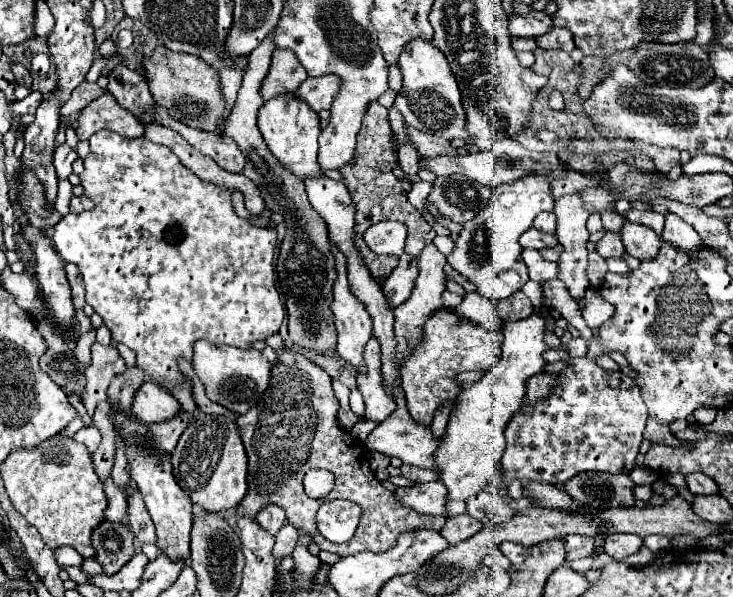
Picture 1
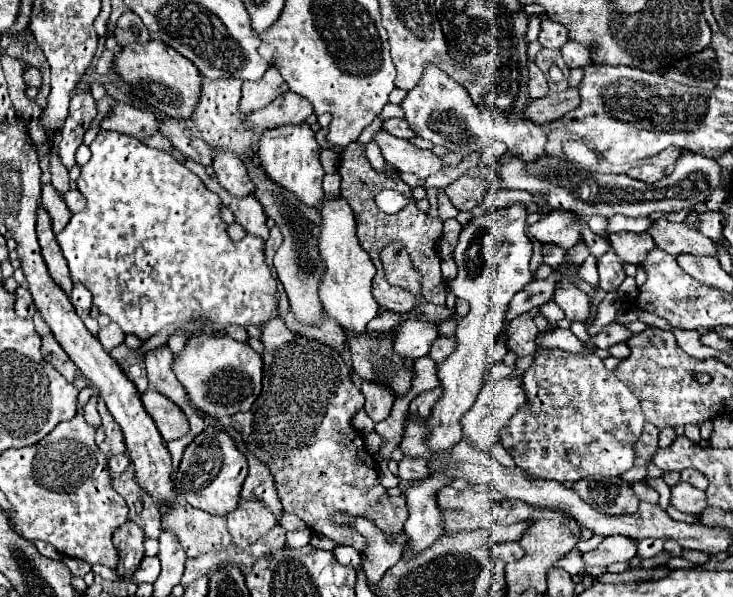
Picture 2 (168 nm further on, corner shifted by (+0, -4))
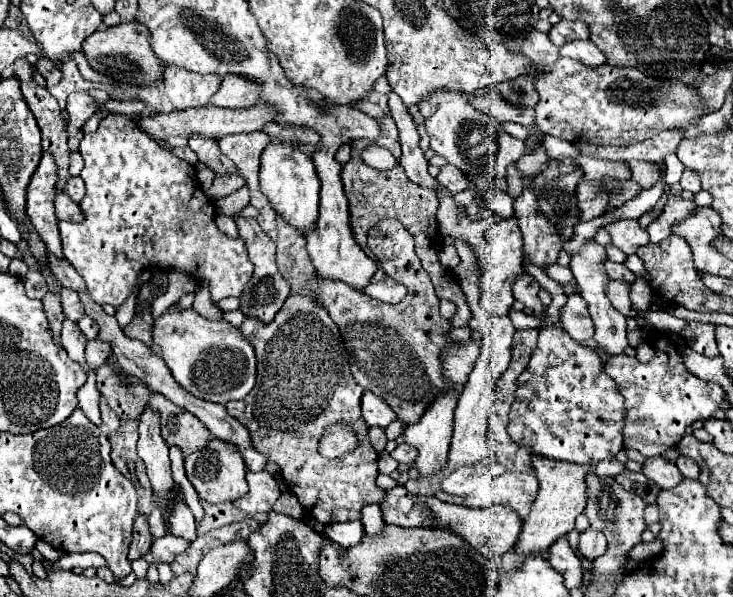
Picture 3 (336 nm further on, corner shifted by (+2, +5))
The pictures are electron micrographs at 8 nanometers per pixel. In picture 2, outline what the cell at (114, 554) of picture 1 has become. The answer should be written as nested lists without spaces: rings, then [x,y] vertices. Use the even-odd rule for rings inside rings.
[[[125,522],[115,532],[113,544],[119,550],[119,566],[117,566],[117,572],[121,576],[129,578],[137,570],[137,564],[141,564],[141,560],[145,556],[143,540],[145,540],[145,534],[141,532],[141,526],[137,526],[133,522]]]

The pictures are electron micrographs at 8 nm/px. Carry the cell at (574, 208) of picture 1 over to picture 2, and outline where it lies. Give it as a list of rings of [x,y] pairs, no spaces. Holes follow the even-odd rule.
[[[569,266],[567,270],[563,270],[563,278],[555,288],[553,300],[565,312],[565,318],[557,322],[559,328],[569,328],[575,320],[585,322],[589,318],[589,296],[571,282],[573,276],[577,276],[577,268]]]

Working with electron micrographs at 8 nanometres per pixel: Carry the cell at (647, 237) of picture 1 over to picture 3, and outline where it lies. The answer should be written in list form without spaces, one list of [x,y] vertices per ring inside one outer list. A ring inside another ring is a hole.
[[[621,219],[617,223],[605,225],[611,235],[611,243],[627,255],[633,255],[637,247],[649,243],[649,233],[635,219]]]

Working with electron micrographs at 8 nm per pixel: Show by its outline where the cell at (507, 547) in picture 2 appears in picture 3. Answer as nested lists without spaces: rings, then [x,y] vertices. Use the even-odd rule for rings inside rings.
[[[393,487],[387,491],[387,497],[379,505],[383,511],[385,523],[401,525],[401,527],[447,527],[455,531],[457,535],[469,539],[469,543],[481,551],[487,559],[499,559],[503,553],[511,551],[519,539],[521,531],[521,519],[501,507],[487,507],[487,509],[471,509],[471,507],[461,507],[461,505],[449,505],[443,503],[435,497],[423,499],[423,495],[409,495],[403,487]]]

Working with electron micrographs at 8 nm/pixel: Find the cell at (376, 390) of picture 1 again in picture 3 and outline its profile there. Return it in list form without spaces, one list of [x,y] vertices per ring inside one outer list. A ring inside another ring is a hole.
[[[365,391],[361,397],[361,413],[363,413],[363,419],[367,421],[367,425],[371,425],[371,427],[385,429],[393,419],[397,419],[395,411],[381,397],[377,397],[371,391]]]

